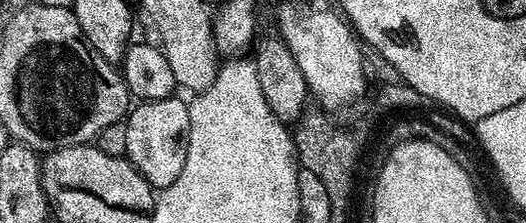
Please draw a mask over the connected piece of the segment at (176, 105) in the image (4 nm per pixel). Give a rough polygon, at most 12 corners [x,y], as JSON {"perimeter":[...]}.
{"perimeter":[[139,101],[124,119],[131,164],[160,192],[184,168],[190,107]]}

